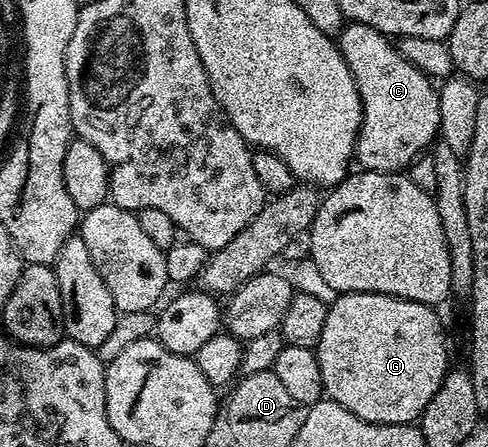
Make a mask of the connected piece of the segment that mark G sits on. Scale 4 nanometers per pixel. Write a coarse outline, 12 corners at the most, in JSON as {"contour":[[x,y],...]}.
{"contour":[[338,294],[325,395],[416,424],[451,367],[428,303]]}

